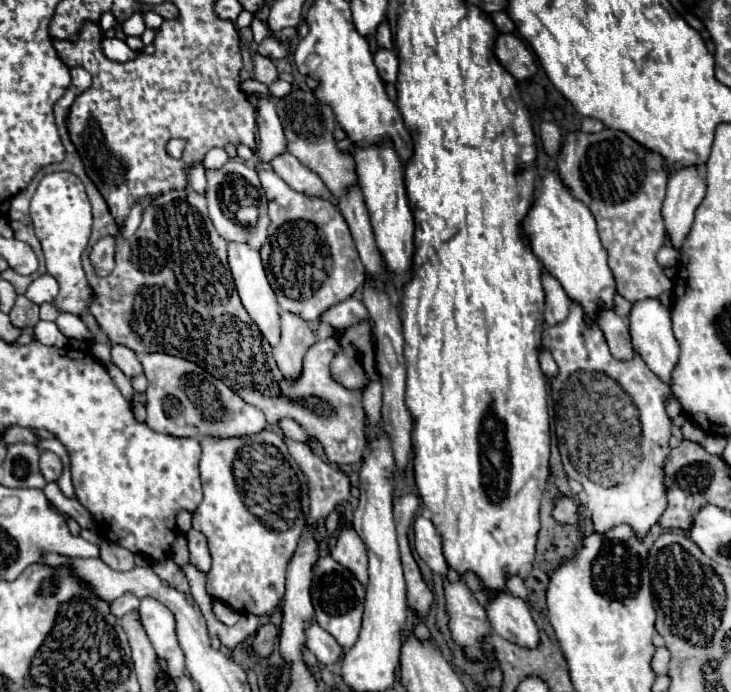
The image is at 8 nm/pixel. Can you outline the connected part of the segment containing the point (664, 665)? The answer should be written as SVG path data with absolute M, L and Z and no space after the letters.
M663 646L663 648L657 648L655 656L653 656L653 670L657 674L665 674L669 668L669 650Z

